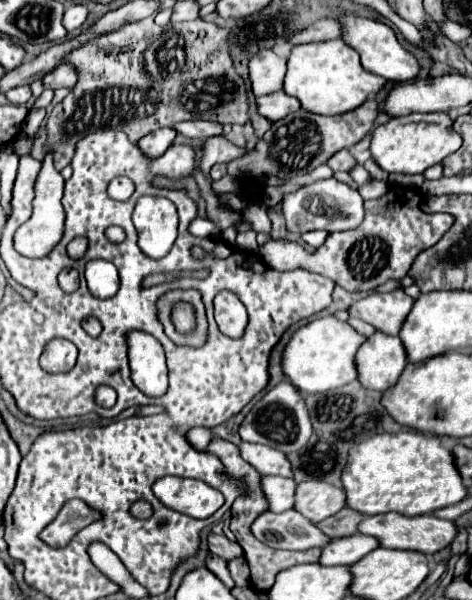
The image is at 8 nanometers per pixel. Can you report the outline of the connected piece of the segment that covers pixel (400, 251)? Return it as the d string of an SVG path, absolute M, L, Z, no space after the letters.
M391 186L382 197L364 202L364 222L348 232L328 234L323 245L314 253L308 253L294 242L268 240L262 248L266 250L264 264L274 270L290 271L308 268L310 272L328 276L350 292L370 292L388 280L402 280L412 266L420 250L434 246L442 234L454 224L454 218L444 212L428 214L420 208L422 192L416 188Z

